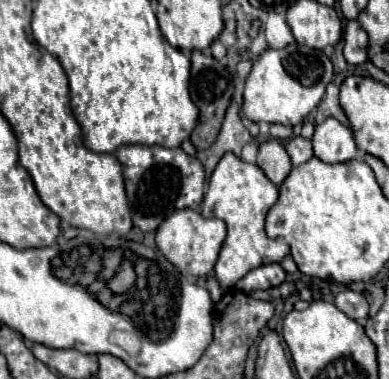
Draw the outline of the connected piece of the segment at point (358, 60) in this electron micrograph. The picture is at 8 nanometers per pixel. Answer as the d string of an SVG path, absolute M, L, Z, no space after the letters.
M350 20L344 30L344 58L352 66L360 66L366 62L368 34L358 24L358 20Z

